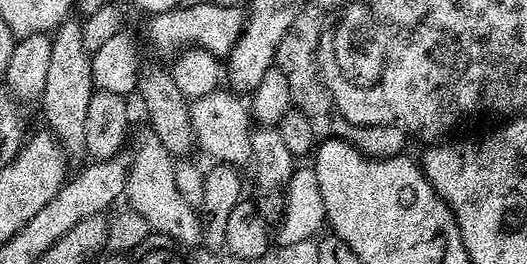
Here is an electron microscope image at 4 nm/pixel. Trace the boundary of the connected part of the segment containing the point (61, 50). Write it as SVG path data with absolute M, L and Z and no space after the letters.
M75 19L63 21L51 38L50 67L47 70L45 90L38 100L44 108L44 121L54 134L65 154L84 153L86 139L86 110L94 92L92 83L92 59L87 47L82 43L81 22Z

